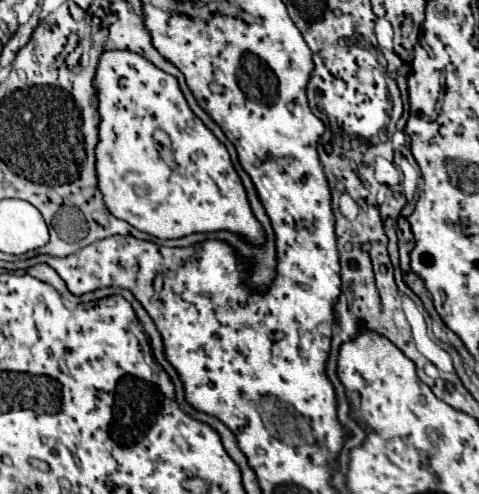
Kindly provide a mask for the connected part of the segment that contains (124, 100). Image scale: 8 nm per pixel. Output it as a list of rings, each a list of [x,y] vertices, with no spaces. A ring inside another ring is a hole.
[[[104,52],[94,78],[98,90],[98,112],[100,112],[100,142],[98,154],[106,152],[108,158],[98,156],[98,180],[104,194],[108,210],[138,228],[140,232],[152,234],[162,240],[182,238],[196,232],[218,232],[230,230],[242,236],[252,246],[262,246],[266,242],[264,230],[256,220],[246,190],[238,172],[232,166],[226,146],[204,126],[204,122],[190,110],[178,80],[160,68],[152,66],[146,58],[134,52]],[[154,130],[164,130],[172,140],[172,150],[178,168],[172,170],[164,160],[160,160],[160,146],[154,140]]]

